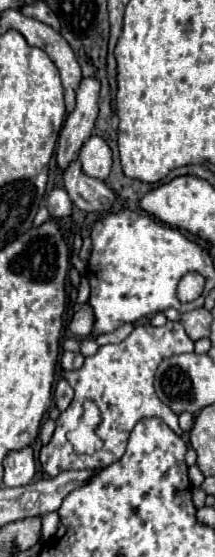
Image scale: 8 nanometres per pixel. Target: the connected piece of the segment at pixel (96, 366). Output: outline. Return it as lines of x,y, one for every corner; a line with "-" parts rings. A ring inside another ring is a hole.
167,322
165,326
159,326
159,328
145,324
145,326
135,326
133,332
123,342
101,346
97,350
97,354
87,356
81,370
69,370
69,372
63,370
61,376
71,384
71,388
75,388
75,398
73,398
71,406
67,408
67,412
61,412
61,416
57,418
57,428
55,428
51,442
41,448
41,454
39,454
41,468
49,476
57,476
65,470
99,470
99,468
113,464
123,456
127,438
129,438
133,426
141,418
157,416
177,436
181,436
183,430
177,424
177,414
173,414
173,410
169,410
169,406
165,406
155,394
153,374
165,356
183,354
183,352
193,352
193,340
187,338
187,334
179,322
-
85,400
95,402
103,416
103,422
97,428
97,434
103,440
103,446
99,450
95,450
95,454
77,454
73,444
67,440
69,410
79,408

